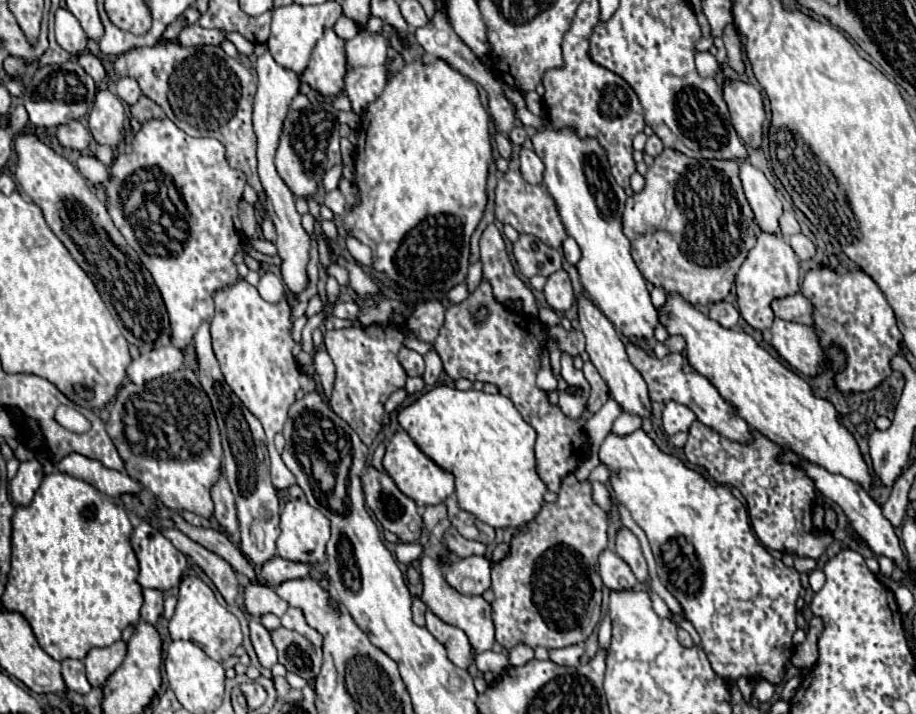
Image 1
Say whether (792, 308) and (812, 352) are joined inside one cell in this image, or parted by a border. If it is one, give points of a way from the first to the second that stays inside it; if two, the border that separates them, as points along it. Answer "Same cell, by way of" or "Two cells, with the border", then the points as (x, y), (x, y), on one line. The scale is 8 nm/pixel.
Two cells, with the border (775, 318), (783, 319), (784, 321), (793, 321), (796, 323), (801, 323), (802, 325), (813, 326)

